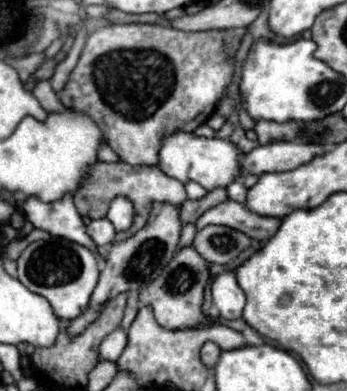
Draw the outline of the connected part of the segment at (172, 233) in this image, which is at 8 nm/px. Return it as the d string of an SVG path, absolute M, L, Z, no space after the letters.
M154 204L152 214L148 218L148 224L142 230L138 230L136 234L132 234L130 238L126 238L122 242L112 244L110 254L106 258L106 268L100 274L98 286L96 286L96 290L94 290L94 294L90 298L88 310L82 316L78 316L72 322L68 322L66 332L70 336L82 334L86 330L86 326L96 320L96 314L100 314L104 302L112 300L120 292L142 290L146 284L150 284L154 278L158 278L162 268L174 256L174 250L176 250L176 244L178 244L178 238L180 238L180 230L182 230L180 210L176 206L170 206L170 204Z

